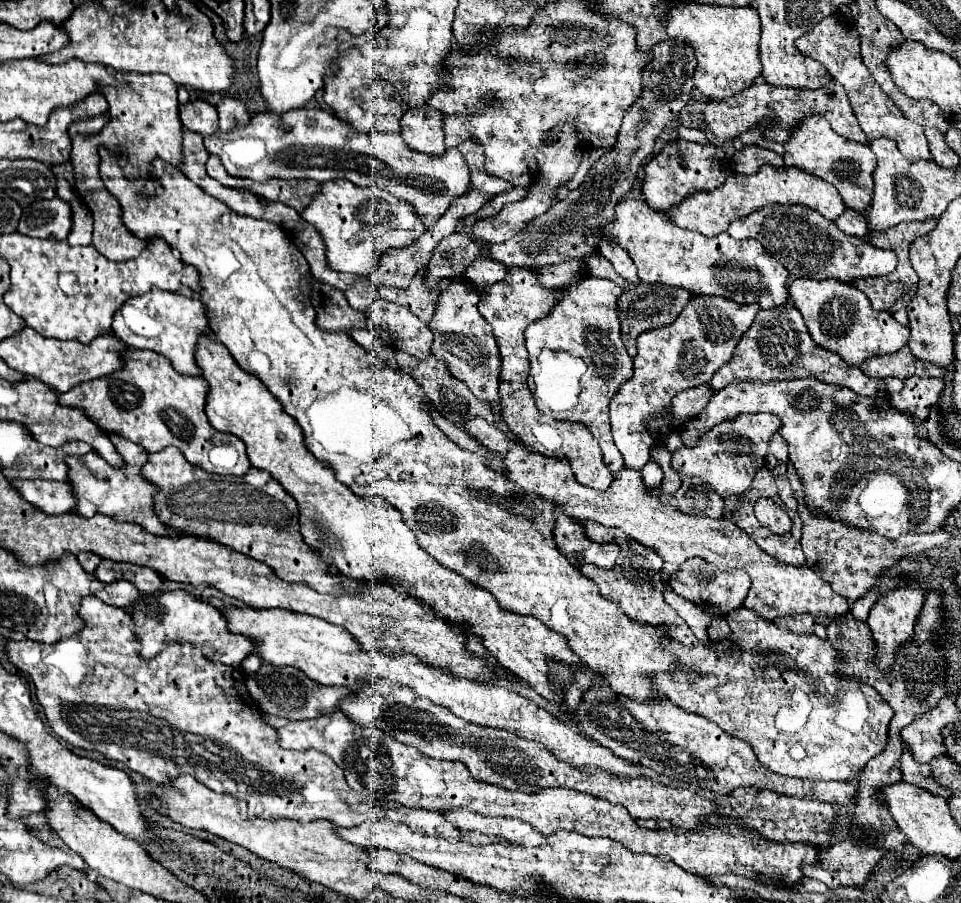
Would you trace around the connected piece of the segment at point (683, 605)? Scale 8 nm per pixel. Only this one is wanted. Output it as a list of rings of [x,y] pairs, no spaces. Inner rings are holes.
[[[670,589],[664,591],[664,601],[666,601],[668,605],[672,605],[672,607],[680,613],[680,617],[682,617],[682,619],[688,623],[688,627],[694,631],[694,635],[704,643],[706,637],[708,637],[708,635],[706,635],[706,629],[708,629],[708,613],[706,613],[702,607],[694,605],[692,601],[674,595]]]

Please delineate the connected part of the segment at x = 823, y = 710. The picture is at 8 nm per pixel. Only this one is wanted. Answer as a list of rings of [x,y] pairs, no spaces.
[[[746,607],[730,611],[726,621],[730,625],[730,639],[706,643],[708,649],[716,651],[720,661],[720,671],[714,671],[714,681],[708,675],[698,675],[692,669],[688,673],[688,669],[682,667],[680,671],[656,673],[650,677],[652,687],[678,707],[698,713],[726,733],[746,741],[758,761],[774,773],[812,781],[846,781],[856,777],[866,761],[886,747],[888,723],[894,717],[892,707],[868,683],[858,683],[838,671],[840,665],[844,665],[844,655],[834,649],[830,639],[820,639],[816,633],[800,635],[778,629],[772,621],[758,617]]]

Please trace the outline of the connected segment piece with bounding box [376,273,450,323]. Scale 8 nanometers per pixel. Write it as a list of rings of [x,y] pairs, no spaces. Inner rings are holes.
[[[418,273],[412,279],[408,289],[396,289],[396,287],[386,287],[386,285],[380,285],[380,287],[376,285],[376,289],[382,299],[410,309],[420,321],[428,323],[436,311],[436,303],[438,303],[442,285],[450,285],[450,277],[440,279],[434,289],[428,289],[426,287],[426,273]]]

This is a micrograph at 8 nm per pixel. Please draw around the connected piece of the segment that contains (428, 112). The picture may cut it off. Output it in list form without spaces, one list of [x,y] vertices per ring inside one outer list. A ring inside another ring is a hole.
[[[430,105],[422,109],[408,109],[402,115],[402,137],[412,149],[420,149],[430,155],[444,153],[442,121],[444,117]]]

